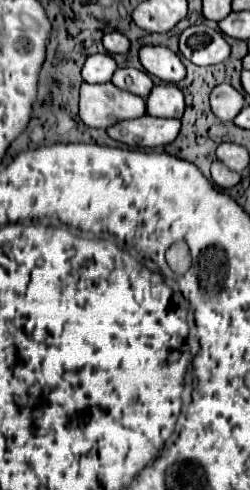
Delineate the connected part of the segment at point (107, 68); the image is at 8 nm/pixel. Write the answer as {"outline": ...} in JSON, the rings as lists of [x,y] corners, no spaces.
{"outline":[[[93,54],[87,58],[81,74],[85,82],[99,84],[99,82],[109,82],[115,70],[117,70],[117,64],[109,54]]]}

